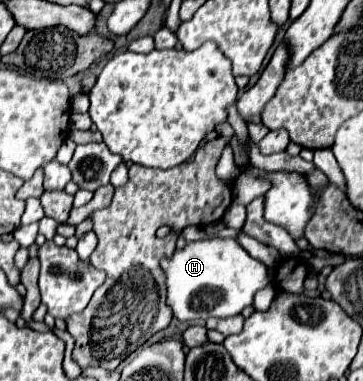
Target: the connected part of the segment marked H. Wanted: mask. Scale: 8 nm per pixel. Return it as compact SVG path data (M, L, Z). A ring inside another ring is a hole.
M211 238L201 242L189 242L181 250L175 250L171 258L161 258L161 270L165 274L165 286L167 286L167 304L173 312L173 318L179 322L193 322L193 320L207 320L211 316L215 318L229 318L237 316L245 306L253 302L253 294L269 284L267 278L267 266L259 260L251 258L237 240L233 238Z

